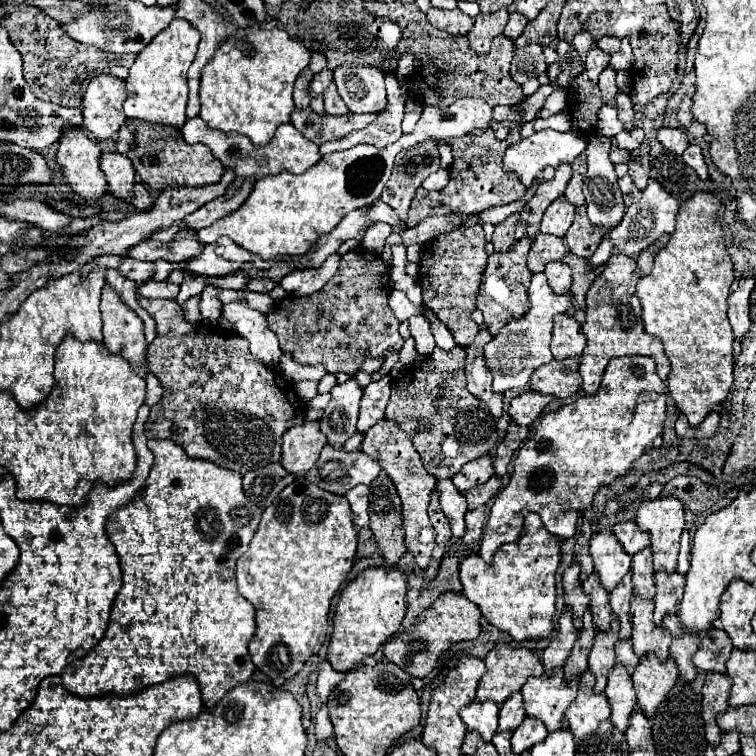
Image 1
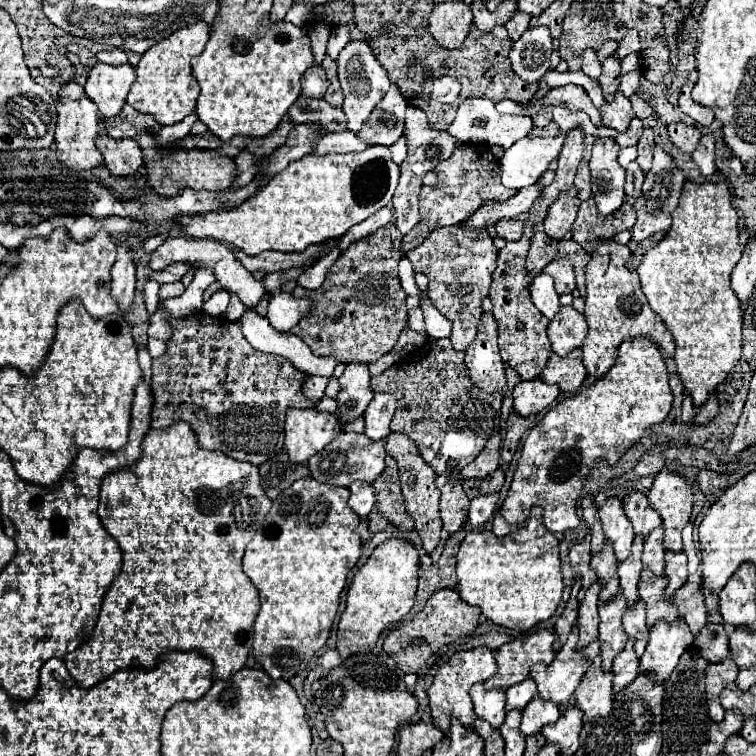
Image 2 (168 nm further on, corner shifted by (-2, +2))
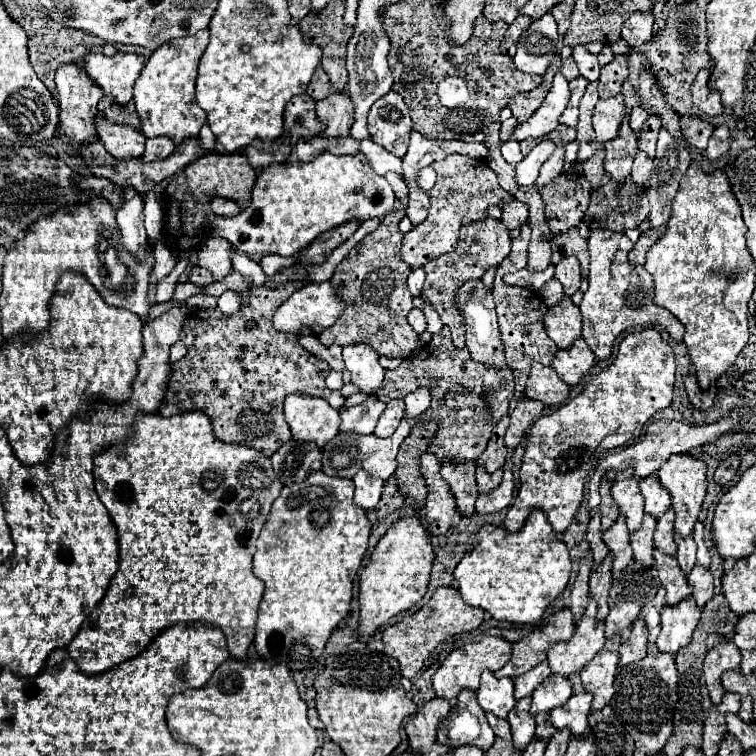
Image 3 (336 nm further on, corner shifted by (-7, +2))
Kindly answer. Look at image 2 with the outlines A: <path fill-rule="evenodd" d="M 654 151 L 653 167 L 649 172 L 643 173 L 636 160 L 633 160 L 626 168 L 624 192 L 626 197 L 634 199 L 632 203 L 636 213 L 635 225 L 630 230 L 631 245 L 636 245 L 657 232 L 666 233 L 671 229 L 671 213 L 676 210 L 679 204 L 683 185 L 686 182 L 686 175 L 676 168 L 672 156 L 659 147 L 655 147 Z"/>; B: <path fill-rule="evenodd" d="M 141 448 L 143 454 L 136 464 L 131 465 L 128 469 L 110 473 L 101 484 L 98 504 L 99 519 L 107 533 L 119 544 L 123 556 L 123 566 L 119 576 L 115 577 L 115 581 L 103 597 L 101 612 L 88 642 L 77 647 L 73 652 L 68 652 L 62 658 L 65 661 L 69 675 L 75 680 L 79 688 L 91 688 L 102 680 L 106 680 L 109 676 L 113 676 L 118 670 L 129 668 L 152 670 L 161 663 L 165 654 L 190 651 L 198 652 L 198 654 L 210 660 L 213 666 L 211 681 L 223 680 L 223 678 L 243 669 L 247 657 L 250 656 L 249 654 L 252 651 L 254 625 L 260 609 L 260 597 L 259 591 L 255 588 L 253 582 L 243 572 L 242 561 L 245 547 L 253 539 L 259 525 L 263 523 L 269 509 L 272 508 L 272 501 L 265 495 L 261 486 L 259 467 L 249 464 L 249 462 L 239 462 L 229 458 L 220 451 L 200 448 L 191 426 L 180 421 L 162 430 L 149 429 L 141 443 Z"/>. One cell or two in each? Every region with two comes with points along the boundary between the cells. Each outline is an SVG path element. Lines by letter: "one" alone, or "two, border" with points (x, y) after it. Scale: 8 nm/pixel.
A: two, border (646, 173), (640, 195), (634, 199)
B: one

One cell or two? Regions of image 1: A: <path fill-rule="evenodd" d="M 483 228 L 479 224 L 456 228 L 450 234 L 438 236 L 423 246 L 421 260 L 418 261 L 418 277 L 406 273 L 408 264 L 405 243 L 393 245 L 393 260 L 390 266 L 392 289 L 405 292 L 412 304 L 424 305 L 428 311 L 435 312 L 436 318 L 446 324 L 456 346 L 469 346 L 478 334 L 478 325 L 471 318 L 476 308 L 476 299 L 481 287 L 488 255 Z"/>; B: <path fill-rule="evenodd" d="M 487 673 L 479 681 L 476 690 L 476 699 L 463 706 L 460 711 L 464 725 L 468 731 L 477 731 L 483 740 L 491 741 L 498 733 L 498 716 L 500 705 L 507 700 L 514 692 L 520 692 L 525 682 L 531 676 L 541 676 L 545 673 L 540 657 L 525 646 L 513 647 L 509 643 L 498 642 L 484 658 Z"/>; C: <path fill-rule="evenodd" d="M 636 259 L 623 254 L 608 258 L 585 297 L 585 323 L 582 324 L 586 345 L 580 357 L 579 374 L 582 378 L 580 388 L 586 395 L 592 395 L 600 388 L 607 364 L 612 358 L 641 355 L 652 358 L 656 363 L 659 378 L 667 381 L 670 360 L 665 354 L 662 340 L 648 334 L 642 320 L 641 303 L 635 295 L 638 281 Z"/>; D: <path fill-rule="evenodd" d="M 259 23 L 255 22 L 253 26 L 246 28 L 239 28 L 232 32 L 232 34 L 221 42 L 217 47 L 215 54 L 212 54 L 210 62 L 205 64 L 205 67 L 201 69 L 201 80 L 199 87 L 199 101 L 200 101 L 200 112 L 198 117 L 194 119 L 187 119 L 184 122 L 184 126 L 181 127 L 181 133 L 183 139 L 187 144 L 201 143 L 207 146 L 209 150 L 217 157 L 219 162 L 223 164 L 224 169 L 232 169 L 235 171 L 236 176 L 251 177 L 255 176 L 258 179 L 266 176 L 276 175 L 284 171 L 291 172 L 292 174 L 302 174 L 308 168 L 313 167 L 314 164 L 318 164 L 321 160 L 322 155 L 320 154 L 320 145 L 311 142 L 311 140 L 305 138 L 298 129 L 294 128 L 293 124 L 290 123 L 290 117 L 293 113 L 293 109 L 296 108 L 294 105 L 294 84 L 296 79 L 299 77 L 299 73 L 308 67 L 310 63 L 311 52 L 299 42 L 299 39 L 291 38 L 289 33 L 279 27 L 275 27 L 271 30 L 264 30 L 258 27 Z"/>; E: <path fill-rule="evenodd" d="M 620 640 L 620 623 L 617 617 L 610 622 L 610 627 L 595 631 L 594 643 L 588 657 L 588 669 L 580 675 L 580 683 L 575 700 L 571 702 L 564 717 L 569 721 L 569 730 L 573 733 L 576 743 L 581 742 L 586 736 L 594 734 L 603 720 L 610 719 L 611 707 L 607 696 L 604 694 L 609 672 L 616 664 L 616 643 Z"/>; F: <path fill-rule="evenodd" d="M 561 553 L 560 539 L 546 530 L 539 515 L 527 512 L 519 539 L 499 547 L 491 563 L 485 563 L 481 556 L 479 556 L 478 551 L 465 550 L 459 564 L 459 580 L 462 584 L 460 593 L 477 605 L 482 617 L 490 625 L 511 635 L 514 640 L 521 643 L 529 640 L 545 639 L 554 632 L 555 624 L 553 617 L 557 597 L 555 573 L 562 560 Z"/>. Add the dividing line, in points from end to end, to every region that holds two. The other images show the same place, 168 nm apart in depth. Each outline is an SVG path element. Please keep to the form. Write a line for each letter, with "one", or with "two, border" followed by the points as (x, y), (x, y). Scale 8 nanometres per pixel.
A: two, border (418, 277), (417, 280), (421, 289), (423, 304)
B: two, border (475, 699), (481, 701), (491, 699), (499, 705)
C: one
D: two, border (197, 117), (215, 130), (243, 133), (255, 145), (263, 145), (283, 123), (289, 123)
E: two, border (588, 669), (595, 676), (595, 683), (592, 688), (596, 692), (603, 692)
F: one

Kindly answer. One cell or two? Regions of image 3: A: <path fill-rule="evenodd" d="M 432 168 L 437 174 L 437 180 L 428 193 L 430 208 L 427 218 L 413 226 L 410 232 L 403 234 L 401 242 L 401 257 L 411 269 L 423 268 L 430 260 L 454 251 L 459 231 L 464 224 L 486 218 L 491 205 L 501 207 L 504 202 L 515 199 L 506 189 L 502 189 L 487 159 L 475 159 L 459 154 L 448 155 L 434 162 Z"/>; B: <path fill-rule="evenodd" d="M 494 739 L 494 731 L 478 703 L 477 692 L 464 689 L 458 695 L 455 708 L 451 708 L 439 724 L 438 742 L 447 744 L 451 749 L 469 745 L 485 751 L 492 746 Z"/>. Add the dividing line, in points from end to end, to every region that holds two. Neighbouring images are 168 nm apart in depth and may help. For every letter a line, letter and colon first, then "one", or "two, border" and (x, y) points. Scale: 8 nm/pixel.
A: one
B: one

